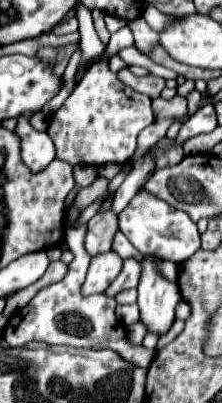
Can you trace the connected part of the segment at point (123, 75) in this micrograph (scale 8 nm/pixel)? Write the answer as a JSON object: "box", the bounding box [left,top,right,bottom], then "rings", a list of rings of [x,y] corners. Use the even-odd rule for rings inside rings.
{"box":[117,68,164,99],"rings":[[[127,68],[118,71],[117,75],[120,81],[135,91],[148,95],[151,99],[158,99],[164,89],[164,79],[156,75],[135,76]]]}

